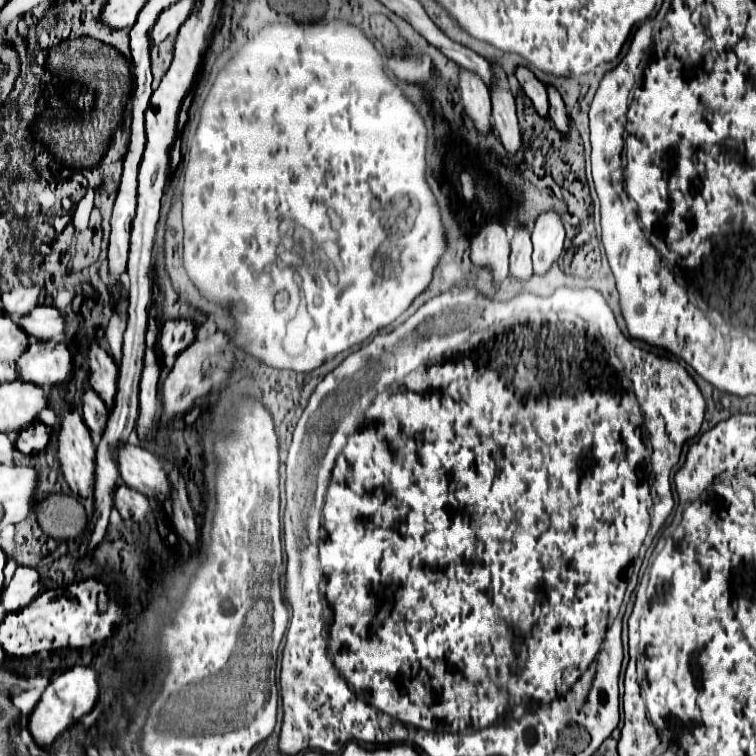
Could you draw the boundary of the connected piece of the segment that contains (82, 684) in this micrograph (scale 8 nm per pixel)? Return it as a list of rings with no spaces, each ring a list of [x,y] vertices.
[[[70,667],[64,673],[52,677],[50,685],[44,689],[40,701],[28,715],[28,733],[34,739],[34,743],[44,749],[46,745],[52,745],[58,735],[62,735],[66,729],[70,729],[82,715],[90,713],[94,703],[98,699],[98,675],[90,667]]]

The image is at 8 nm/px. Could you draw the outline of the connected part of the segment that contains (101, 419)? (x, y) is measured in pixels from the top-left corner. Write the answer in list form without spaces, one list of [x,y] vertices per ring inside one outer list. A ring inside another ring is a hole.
[[[86,387],[82,393],[82,419],[88,425],[88,429],[94,431],[102,431],[108,419],[108,409],[104,401],[90,387]]]

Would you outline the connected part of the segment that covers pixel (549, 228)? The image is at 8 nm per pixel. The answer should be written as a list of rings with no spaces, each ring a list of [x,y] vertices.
[[[544,211],[534,225],[532,231],[534,243],[534,273],[542,275],[550,269],[554,261],[558,261],[564,249],[564,225],[556,211]]]

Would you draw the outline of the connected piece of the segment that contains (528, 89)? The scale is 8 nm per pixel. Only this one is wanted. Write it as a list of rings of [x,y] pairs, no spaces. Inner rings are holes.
[[[518,67],[516,69],[516,79],[520,83],[520,87],[524,89],[524,93],[530,97],[530,101],[534,103],[534,109],[548,119],[548,93],[546,93],[546,85],[540,83],[534,73],[526,67]]]

